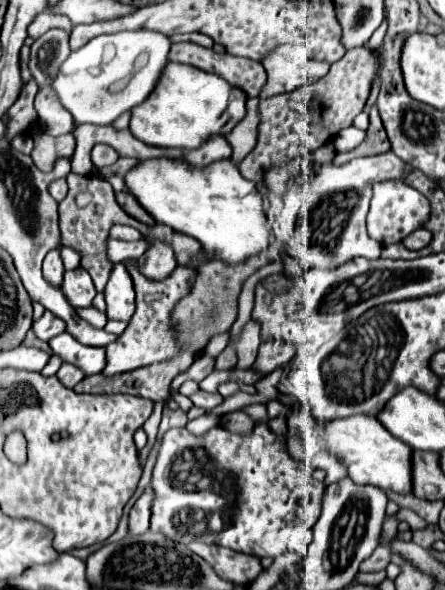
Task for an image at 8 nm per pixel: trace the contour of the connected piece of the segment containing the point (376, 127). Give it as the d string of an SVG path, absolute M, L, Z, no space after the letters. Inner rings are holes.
M374 105L370 109L370 127L368 127L368 137L364 139L362 145L358 145L356 149L348 151L348 153L338 153L334 157L334 163L336 165L344 165L356 157L368 157L368 155L378 155L378 153L386 153L390 149L390 143L388 143L388 135L384 131L384 125L382 125L382 119L378 115L378 107Z

